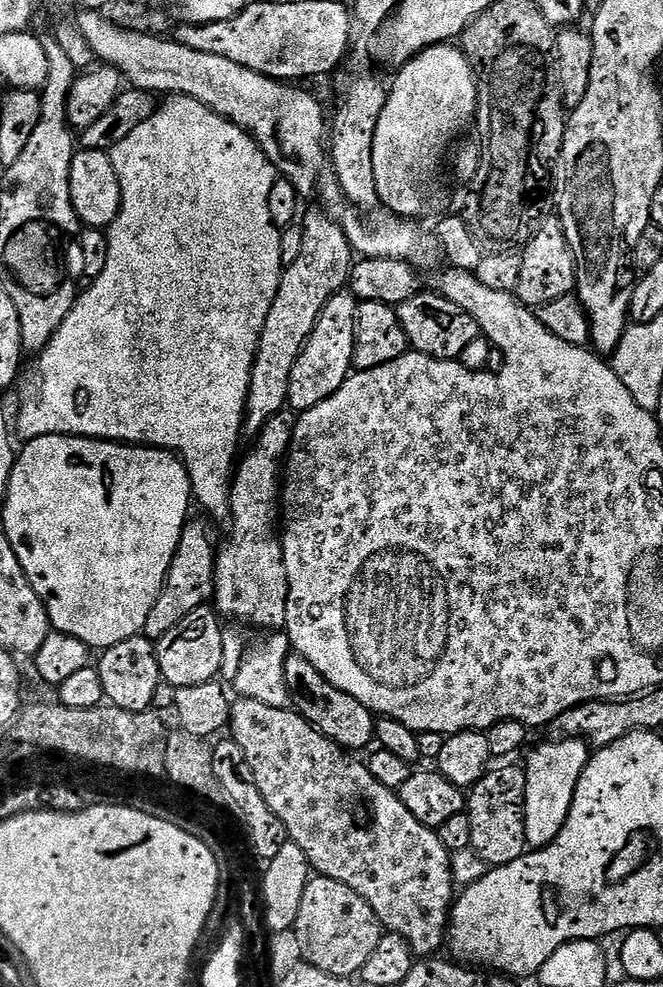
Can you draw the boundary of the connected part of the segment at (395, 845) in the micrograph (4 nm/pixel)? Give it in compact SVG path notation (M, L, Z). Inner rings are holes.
M237 699L232 705L230 736L231 739L238 742L238 746L242 746L242 754L246 754L246 762L249 772L252 773L252 780L258 786L258 790L262 790L262 798L266 798L266 806L270 806L270 810L274 810L274 814L278 814L278 818L282 818L282 822L288 831L289 841L297 844L302 850L302 854L306 854L311 871L326 878L334 878L334 882L342 882L353 888L358 894L362 894L362 898L366 898L366 902L370 902L374 914L378 914L381 925L391 935L403 938L411 946L417 957L435 957L439 953L436 951L443 944L445 947L446 929L450 924L450 913L454 897L458 892L457 885L452 879L452 858L446 850L446 846L442 846L439 831L435 828L422 826L422 822L418 822L418 818L414 818L414 814L410 814L410 810L406 810L406 806L401 802L399 795L393 789L382 786L382 782L378 782L378 778L374 778L374 774L370 774L368 765L363 759L351 760L348 757L351 755L345 749L335 744L333 740L327 740L305 716L301 716L295 710L266 706L266 702Z

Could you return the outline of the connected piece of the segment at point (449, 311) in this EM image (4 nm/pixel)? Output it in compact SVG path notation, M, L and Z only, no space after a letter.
M421 290L414 298L398 305L396 313L402 322L402 330L406 330L411 351L421 352L431 360L459 361L462 350L466 350L474 338L482 335L481 321L479 324L463 303L448 300L443 294L433 292Z

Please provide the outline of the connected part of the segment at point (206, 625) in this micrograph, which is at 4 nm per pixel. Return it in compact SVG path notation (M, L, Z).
M201 610L190 614L190 618L178 622L178 626L174 626L174 630L170 630L170 634L163 636L156 644L156 657L164 682L172 683L176 688L185 688L205 684L219 677L220 667L224 664L224 628L220 625L221 617L215 611L208 611Z

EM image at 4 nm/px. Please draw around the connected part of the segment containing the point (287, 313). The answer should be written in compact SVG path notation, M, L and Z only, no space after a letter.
M306 212L302 216L304 230L302 250L299 252L297 260L285 267L284 272L280 275L278 294L274 294L274 306L270 306L270 314L266 314L266 326L262 326L262 334L256 347L256 357L248 391L248 405L244 407L244 432L247 435L250 434L249 437L252 438L260 435L260 431L263 430L270 418L285 411L290 390L290 374L294 370L294 362L298 362L298 354L302 354L326 302L336 293L345 291L352 274L354 253L339 219L335 215L327 216L324 212Z

